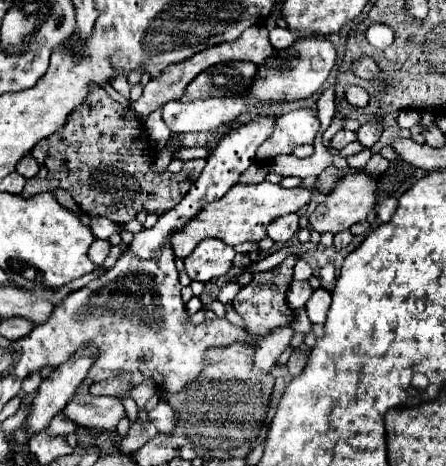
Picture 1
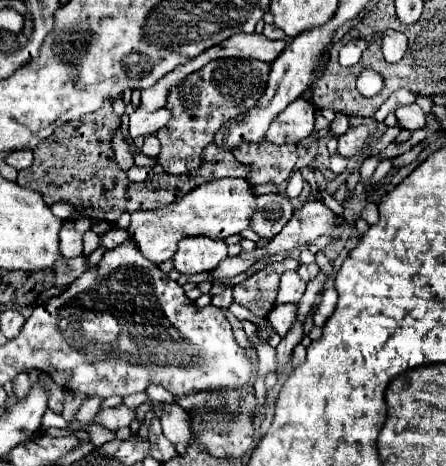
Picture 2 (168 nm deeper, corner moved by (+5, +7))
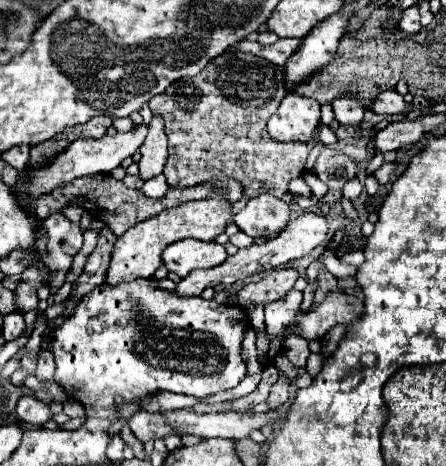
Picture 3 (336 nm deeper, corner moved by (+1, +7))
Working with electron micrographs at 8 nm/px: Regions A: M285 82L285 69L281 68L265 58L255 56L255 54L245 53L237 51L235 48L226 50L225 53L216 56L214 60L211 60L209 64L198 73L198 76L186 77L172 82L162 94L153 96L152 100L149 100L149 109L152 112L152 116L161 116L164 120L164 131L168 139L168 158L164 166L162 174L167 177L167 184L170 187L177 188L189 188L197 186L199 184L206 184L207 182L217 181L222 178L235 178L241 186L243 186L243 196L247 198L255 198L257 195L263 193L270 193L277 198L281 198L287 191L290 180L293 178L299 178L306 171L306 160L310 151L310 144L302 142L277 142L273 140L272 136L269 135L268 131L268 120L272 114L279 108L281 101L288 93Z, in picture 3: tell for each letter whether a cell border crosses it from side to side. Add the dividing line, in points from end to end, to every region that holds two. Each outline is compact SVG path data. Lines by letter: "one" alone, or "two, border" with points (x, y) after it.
A: one

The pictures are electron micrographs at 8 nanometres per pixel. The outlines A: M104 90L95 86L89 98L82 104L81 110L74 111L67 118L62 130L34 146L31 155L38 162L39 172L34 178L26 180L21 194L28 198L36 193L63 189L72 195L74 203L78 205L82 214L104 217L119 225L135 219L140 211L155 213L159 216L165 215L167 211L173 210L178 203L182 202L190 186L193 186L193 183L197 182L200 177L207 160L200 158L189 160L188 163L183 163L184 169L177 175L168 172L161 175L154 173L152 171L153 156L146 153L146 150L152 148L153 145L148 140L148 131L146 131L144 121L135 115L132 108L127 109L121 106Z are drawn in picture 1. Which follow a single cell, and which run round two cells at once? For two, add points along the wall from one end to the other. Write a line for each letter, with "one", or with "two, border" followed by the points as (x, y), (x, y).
A: one

